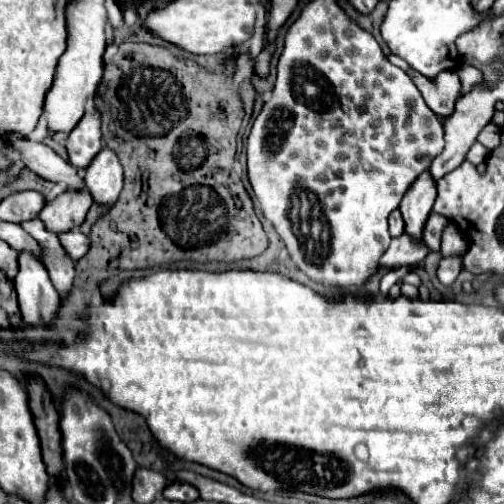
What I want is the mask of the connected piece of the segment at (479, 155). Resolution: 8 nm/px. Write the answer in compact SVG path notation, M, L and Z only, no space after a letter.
M476 142L470 150L468 150L468 154L466 154L466 160L470 162L470 164L474 164L474 166L478 166L478 164L482 164L482 162L486 162L486 156L488 156L488 150L480 144L480 142Z

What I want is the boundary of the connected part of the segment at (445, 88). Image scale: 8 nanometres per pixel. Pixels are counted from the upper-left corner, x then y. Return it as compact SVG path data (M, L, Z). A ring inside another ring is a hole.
M390 54L388 60L394 66L402 68L412 78L412 82L416 84L416 88L420 90L420 94L424 96L424 100L432 112L436 112L438 116L452 114L454 104L460 96L460 86L462 86L460 78L454 70L444 70L436 78L428 78L416 70L412 70L402 58L396 58L394 54Z

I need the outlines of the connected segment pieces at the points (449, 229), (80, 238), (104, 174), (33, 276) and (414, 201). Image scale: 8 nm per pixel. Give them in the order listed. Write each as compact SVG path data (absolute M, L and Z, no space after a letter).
M448 222L448 226L442 232L442 254L444 256L452 256L452 254L462 254L468 248L466 238L456 230L456 226L452 222Z
M76 228L76 230L68 230L68 232L60 234L58 238L60 238L60 244L64 246L66 254L68 254L74 262L80 260L80 258L88 252L90 240L88 240L88 236L84 236L78 228Z
M104 146L96 154L96 158L86 168L84 182L88 184L94 202L112 206L118 200L118 194L122 190L122 164L112 148Z
M22 250L18 256L18 274L14 278L14 288L18 294L18 304L22 312L22 320L26 324L48 324L56 318L60 296L50 282L48 270L40 260Z
M424 170L416 176L416 180L408 186L402 202L400 212L406 222L406 232L412 234L416 240L422 240L422 228L432 212L436 200L436 180L432 178L430 170Z

